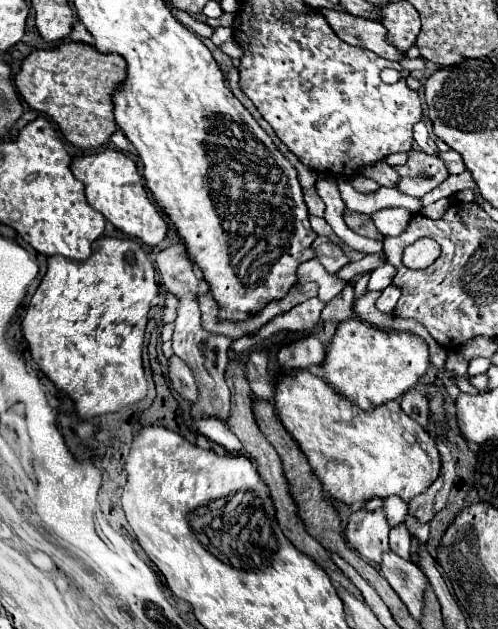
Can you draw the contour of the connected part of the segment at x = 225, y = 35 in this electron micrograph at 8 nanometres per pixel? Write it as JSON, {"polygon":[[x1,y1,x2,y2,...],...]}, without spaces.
{"polygon":[[221,26,215,28,211,40,215,45,220,45,220,43,234,40,232,28]]}

